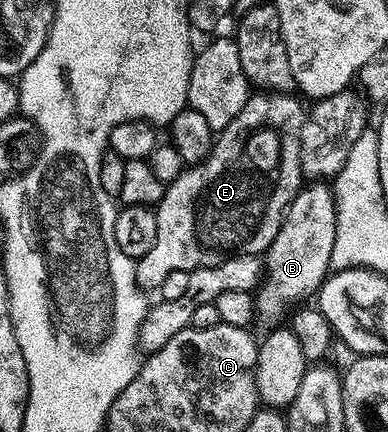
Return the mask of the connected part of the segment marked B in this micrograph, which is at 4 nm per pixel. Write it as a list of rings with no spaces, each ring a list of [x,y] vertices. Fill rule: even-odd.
[[[316,180],[310,185],[313,186],[305,185],[300,189],[288,205],[288,211],[278,228],[278,236],[274,236],[266,251],[266,277],[258,290],[258,310],[261,315],[272,314],[286,302],[294,302],[307,294],[315,295],[330,273],[330,252],[334,252],[336,235],[336,195],[333,187],[323,181]]]

